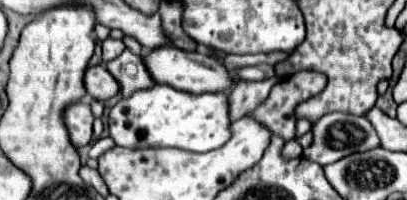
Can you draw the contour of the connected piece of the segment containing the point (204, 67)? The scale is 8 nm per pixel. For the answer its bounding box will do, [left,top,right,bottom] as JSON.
[145,46,235,94]

